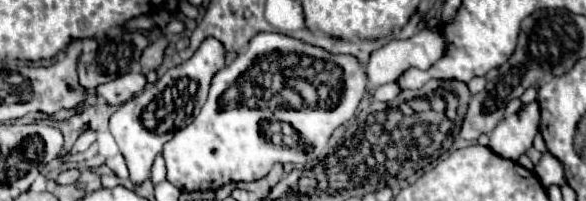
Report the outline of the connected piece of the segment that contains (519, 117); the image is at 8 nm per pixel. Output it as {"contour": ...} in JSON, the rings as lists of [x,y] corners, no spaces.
{"contour":[[[536,102],[524,104],[520,112],[504,118],[490,134],[490,148],[502,158],[516,160],[530,146],[534,136],[538,134],[540,124],[540,108]]]}

